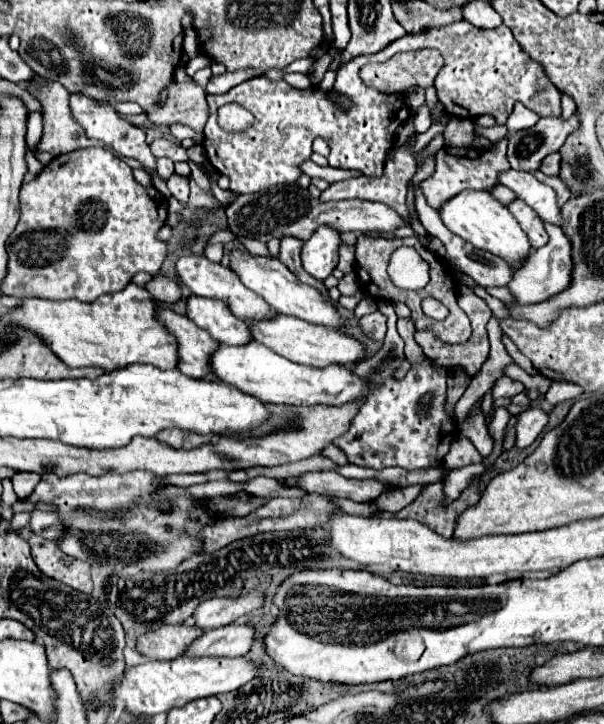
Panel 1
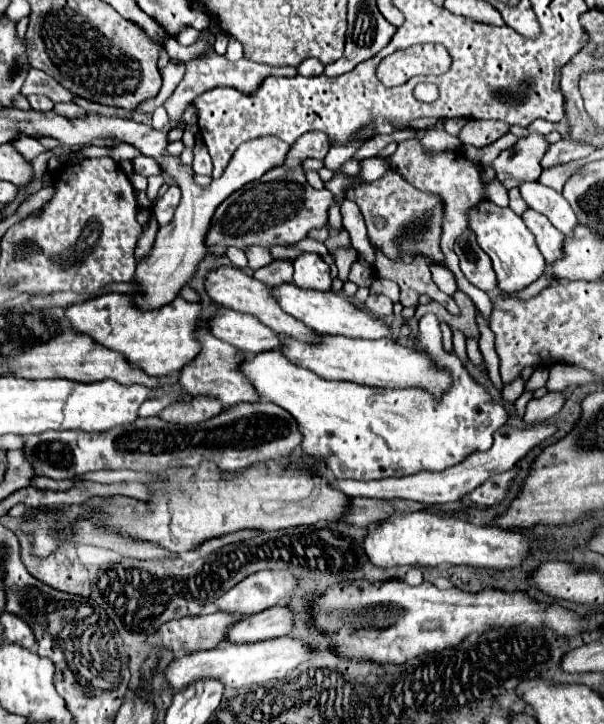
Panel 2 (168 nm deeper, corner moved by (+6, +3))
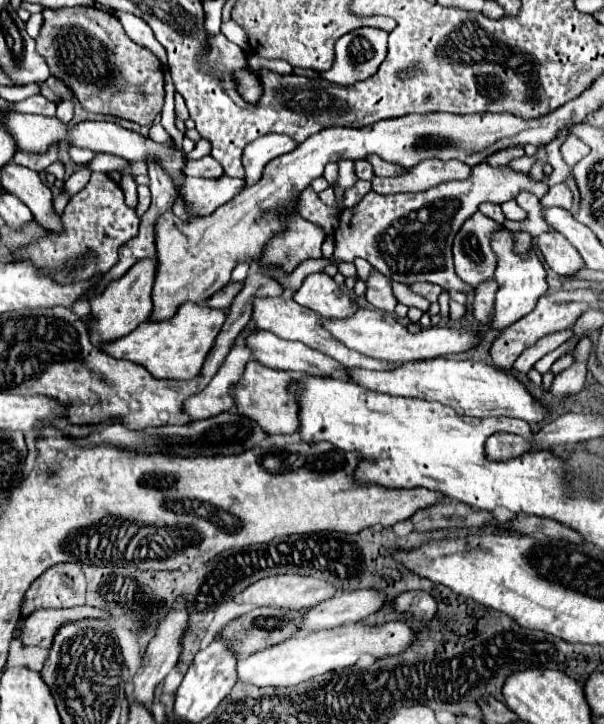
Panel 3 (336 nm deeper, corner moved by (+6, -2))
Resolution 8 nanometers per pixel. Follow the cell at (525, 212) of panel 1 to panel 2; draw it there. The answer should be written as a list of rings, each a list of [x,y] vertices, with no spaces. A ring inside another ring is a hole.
[[[527,209],[523,213],[523,221],[529,227],[529,231],[535,235],[539,251],[543,253],[547,263],[555,263],[557,259],[563,257],[563,241],[565,235],[561,235],[541,213]]]

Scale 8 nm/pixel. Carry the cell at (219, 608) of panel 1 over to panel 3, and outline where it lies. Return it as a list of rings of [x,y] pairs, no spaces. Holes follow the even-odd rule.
[[[273,576],[255,582],[245,592],[233,598],[237,604],[253,606],[277,606],[287,610],[301,610],[315,606],[335,594],[335,588],[327,582],[311,576]]]

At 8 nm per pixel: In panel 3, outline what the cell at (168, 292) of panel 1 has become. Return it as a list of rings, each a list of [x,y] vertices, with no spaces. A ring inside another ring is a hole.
[[[230,282],[227,286],[215,293],[213,296],[206,300],[206,303],[211,308],[226,309],[233,302],[233,298],[243,288],[243,282]]]

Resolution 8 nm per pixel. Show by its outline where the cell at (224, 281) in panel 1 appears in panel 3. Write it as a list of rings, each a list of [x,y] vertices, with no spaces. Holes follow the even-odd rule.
[[[255,298],[251,320],[255,322],[257,328],[269,330],[275,336],[285,338],[285,340],[299,340],[299,342],[307,344],[309,348],[331,356],[333,360],[337,360],[345,368],[355,368],[357,366],[357,368],[369,368],[369,370],[389,370],[389,368],[395,366],[393,362],[383,362],[383,360],[377,360],[377,358],[363,356],[355,350],[349,350],[339,340],[335,340],[327,330],[323,330],[321,318],[317,318],[317,314],[313,314],[313,310],[305,310],[305,306],[299,306],[293,298]]]

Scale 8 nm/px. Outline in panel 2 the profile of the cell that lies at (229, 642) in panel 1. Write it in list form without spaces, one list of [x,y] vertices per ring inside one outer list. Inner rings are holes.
[[[277,605],[263,613],[255,613],[229,629],[231,643],[253,643],[289,635],[295,625],[295,611],[289,605]]]

